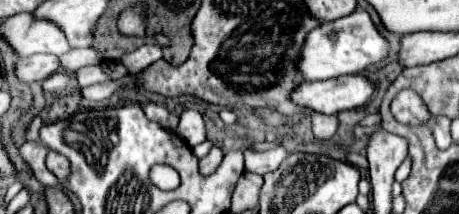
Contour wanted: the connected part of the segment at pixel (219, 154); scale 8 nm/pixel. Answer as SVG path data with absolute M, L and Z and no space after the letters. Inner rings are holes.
M214 146L214 150L200 160L200 168L198 168L199 172L204 175L208 176L212 174L223 159L223 152L217 146Z

